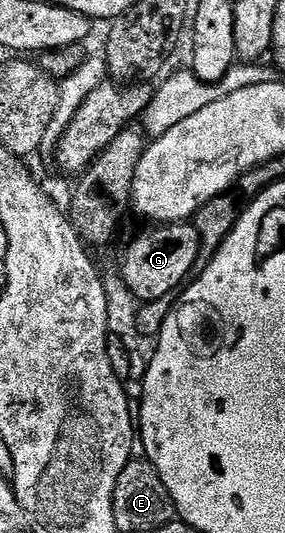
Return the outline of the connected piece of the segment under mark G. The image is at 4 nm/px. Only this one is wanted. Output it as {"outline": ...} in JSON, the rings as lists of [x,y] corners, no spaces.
{"outline":[[[160,222],[149,227],[128,245],[127,252],[121,258],[123,277],[129,289],[144,304],[178,292],[196,270],[195,262],[201,259],[202,249],[202,237],[194,222]]]}

